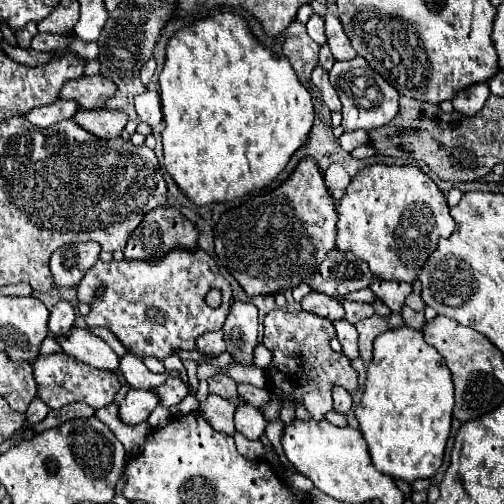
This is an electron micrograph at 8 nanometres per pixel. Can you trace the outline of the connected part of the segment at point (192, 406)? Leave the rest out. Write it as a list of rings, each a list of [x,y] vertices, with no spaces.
[[[187,395],[186,398],[180,404],[177,404],[176,406],[170,407],[171,413],[175,416],[188,414],[190,412],[196,412],[199,408],[199,402],[198,400],[190,395]]]

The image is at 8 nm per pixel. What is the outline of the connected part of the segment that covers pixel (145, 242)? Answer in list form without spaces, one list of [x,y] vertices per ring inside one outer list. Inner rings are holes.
[[[164,206],[164,208],[152,210],[152,212],[148,212],[148,216],[144,216],[144,220],[138,224],[136,232],[132,232],[132,236],[124,248],[124,258],[126,260],[160,260],[170,250],[196,248],[196,240],[198,240],[196,226],[188,218],[184,218],[176,208]]]

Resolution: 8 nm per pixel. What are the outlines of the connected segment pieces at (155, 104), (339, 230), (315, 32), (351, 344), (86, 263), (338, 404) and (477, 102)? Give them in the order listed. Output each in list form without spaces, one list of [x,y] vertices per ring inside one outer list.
[[[146,90],[144,94],[136,96],[136,112],[142,122],[148,126],[158,126],[162,122],[162,110],[160,110],[160,96],[156,90]]]
[[[374,164],[360,170],[338,202],[336,212],[336,248],[364,260],[378,280],[414,284],[438,240],[454,232],[444,194],[416,166]]]
[[[314,12],[314,14],[310,16],[306,28],[308,28],[308,34],[310,34],[310,38],[312,38],[314,42],[318,42],[318,44],[324,44],[324,42],[326,42],[326,36],[324,36],[324,18],[322,18],[320,14]]]
[[[340,320],[340,324],[334,324],[334,328],[336,328],[336,336],[342,344],[342,354],[348,356],[350,360],[356,360],[358,358],[358,332],[356,332],[356,328],[346,320]]]
[[[76,242],[60,246],[50,258],[50,272],[54,284],[60,288],[76,286],[84,278],[86,270],[90,270],[92,264],[98,260],[98,254],[100,246],[92,242]]]
[[[332,386],[332,398],[334,398],[334,408],[342,414],[346,414],[352,408],[352,398],[342,386]]]
[[[480,82],[480,84],[472,84],[470,88],[464,88],[464,92],[458,92],[456,98],[452,100],[452,104],[458,112],[476,114],[476,112],[480,112],[480,108],[488,100],[488,96],[490,96],[488,82]]]

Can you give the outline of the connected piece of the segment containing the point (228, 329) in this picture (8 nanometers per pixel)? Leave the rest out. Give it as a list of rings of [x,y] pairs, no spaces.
[[[234,302],[222,330],[224,330],[226,352],[234,358],[234,364],[254,366],[254,348],[258,346],[258,308],[250,302]]]

